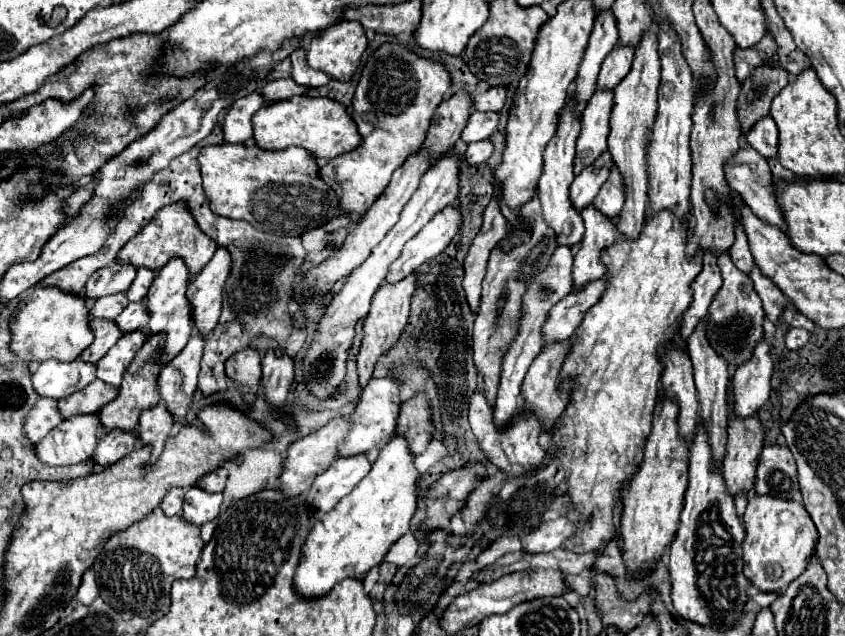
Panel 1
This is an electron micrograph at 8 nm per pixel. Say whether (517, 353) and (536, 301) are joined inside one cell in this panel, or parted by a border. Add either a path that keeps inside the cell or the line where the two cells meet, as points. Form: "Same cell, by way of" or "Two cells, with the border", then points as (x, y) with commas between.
Same cell, by way of (526, 327)

